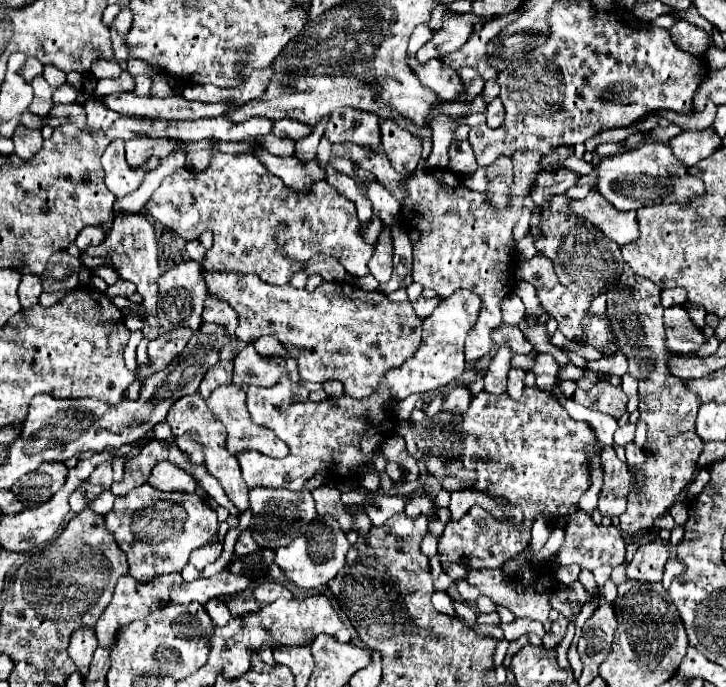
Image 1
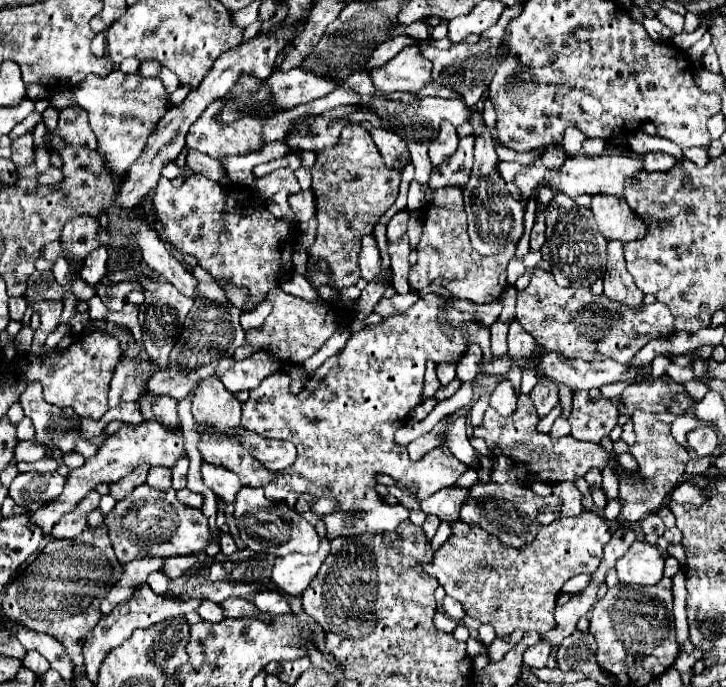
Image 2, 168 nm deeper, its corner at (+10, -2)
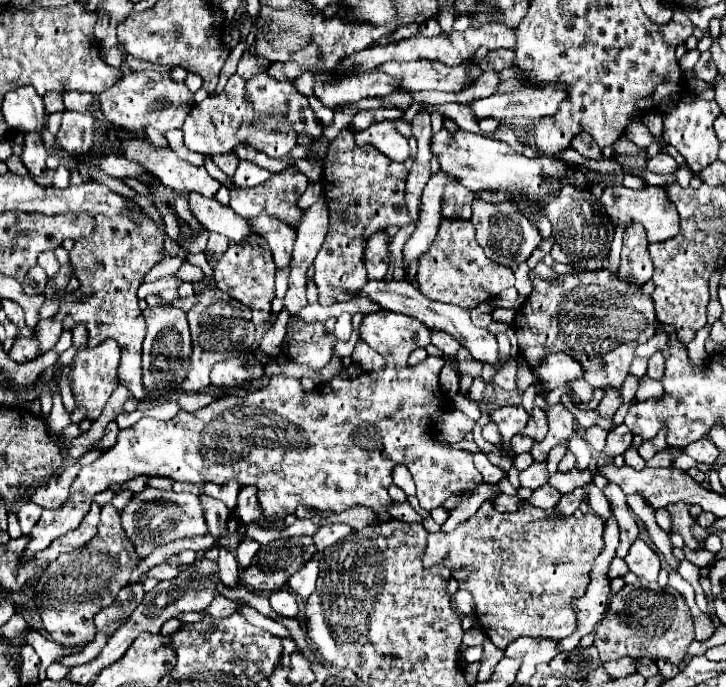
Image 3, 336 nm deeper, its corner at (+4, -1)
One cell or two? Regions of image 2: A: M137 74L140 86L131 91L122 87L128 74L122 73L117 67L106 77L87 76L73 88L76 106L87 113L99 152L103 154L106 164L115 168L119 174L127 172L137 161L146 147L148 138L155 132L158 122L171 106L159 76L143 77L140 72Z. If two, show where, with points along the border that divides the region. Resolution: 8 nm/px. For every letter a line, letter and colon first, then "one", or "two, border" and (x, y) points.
A: one

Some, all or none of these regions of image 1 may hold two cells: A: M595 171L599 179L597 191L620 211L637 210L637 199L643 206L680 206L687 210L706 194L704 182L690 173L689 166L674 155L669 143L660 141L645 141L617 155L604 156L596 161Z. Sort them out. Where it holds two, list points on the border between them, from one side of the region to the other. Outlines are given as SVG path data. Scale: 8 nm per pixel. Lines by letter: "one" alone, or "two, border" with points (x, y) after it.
A: one

